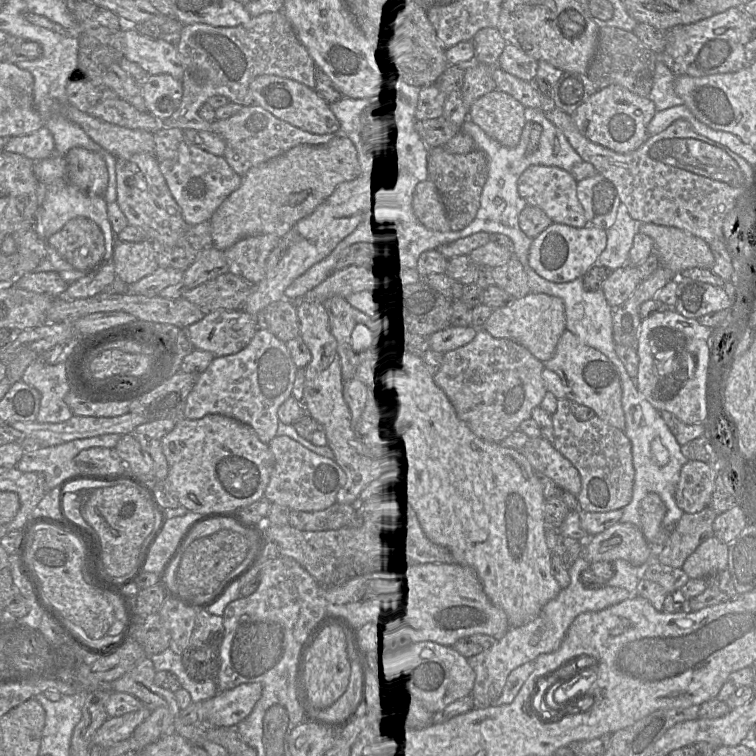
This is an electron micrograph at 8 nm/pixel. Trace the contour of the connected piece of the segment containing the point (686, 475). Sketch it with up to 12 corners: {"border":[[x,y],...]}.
{"border":[[689,460],[675,500],[685,513],[710,505],[718,473]]}

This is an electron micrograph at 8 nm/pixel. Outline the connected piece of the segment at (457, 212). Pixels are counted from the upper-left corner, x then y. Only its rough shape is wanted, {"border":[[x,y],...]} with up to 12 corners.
{"border":[[429,150],[428,181],[451,231],[475,219],[487,178],[480,150]]}

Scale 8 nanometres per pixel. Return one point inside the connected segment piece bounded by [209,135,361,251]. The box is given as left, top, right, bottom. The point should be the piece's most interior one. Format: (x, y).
(274, 196)

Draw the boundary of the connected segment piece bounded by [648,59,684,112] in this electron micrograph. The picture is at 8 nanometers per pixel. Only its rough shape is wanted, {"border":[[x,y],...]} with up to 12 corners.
{"border":[[657,60],[648,98],[656,112],[684,105],[675,75]]}

